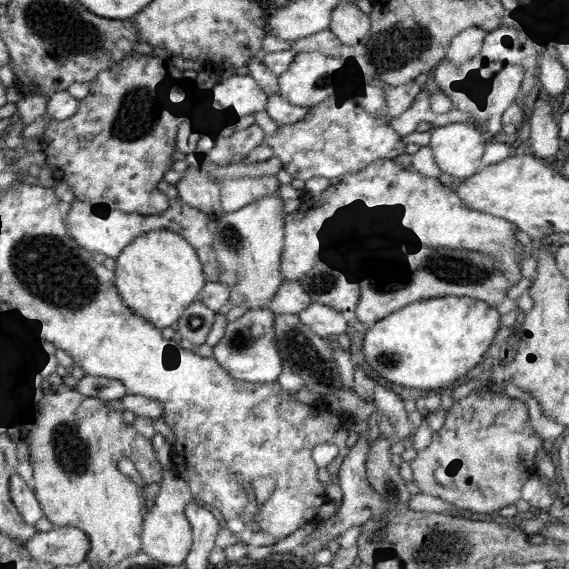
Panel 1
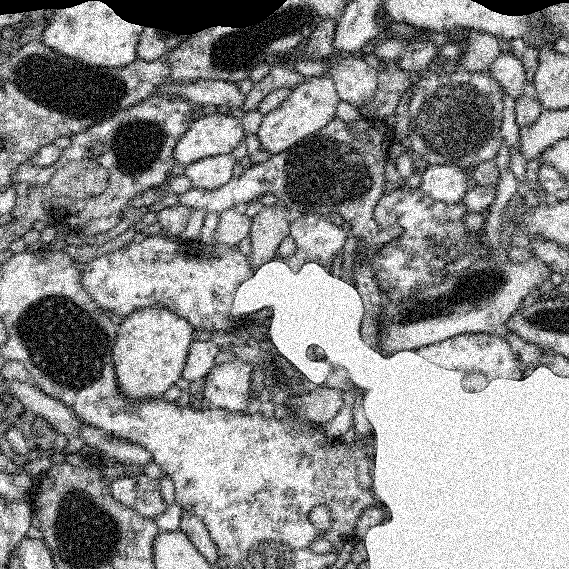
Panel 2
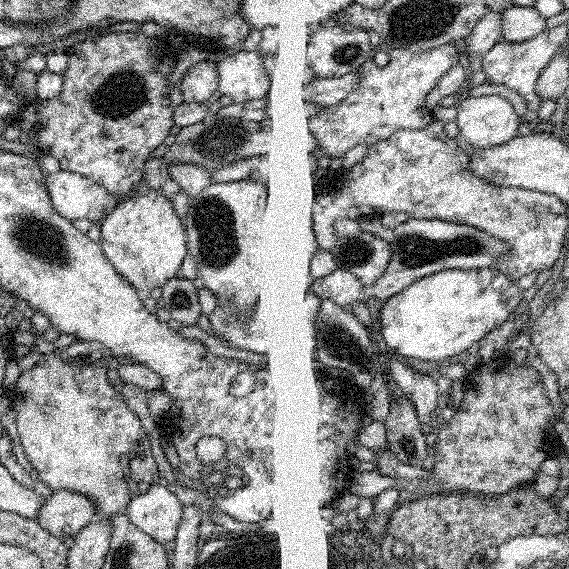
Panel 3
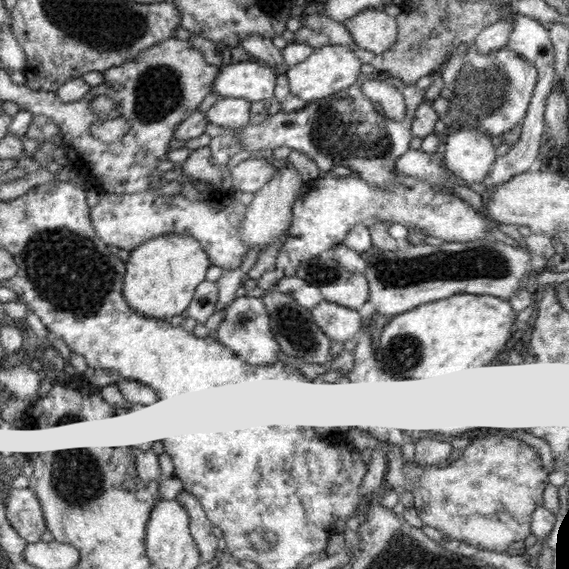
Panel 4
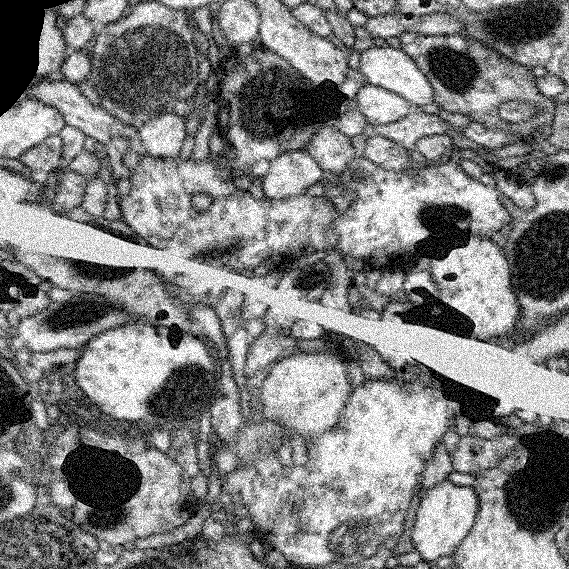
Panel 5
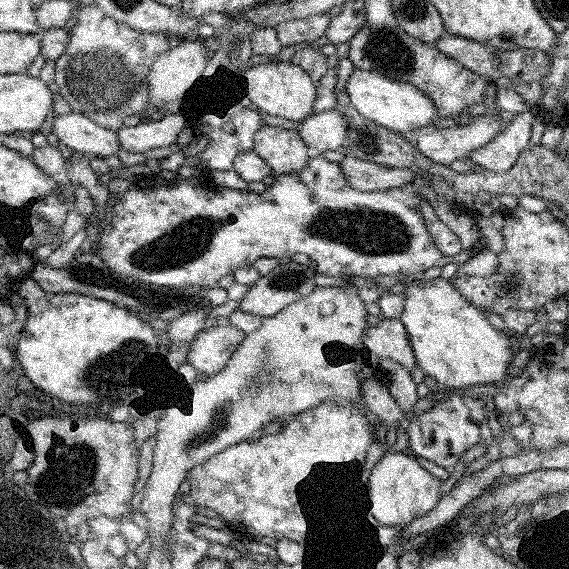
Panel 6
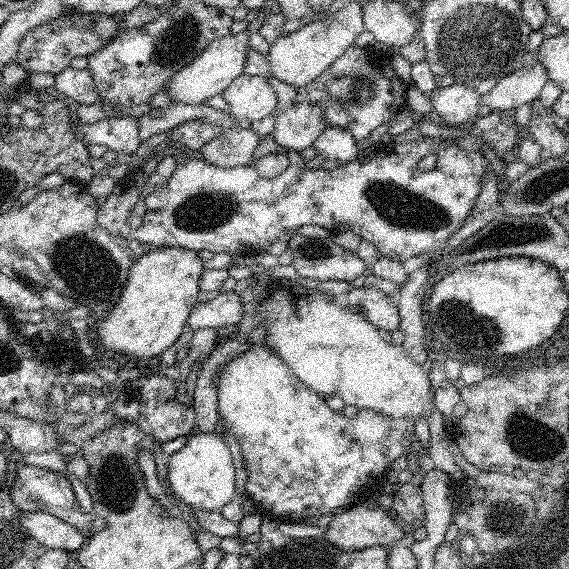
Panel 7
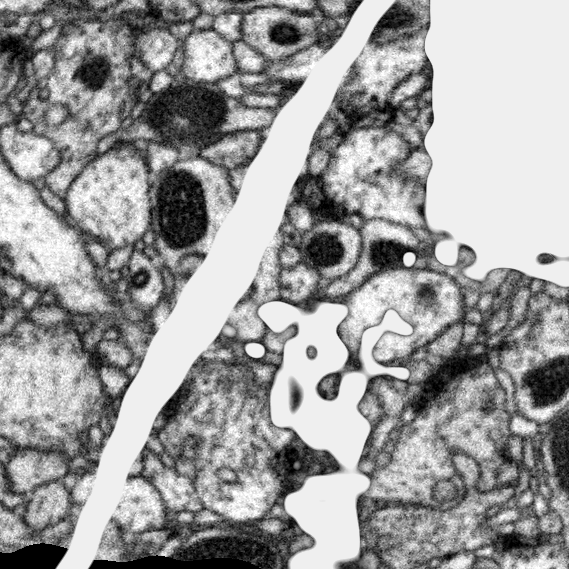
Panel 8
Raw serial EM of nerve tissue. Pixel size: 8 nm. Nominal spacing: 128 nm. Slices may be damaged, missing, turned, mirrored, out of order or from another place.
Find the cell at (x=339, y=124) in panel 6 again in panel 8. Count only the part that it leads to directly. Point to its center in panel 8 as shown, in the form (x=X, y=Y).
(x=155, y=49)

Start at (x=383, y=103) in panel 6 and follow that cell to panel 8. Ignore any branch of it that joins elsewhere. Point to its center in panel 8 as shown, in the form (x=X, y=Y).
(x=208, y=58)

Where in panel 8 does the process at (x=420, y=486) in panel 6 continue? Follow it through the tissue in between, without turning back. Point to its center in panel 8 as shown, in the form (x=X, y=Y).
(x=135, y=504)

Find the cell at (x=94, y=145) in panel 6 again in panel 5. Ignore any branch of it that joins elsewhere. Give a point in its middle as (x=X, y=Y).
(x=63, y=95)

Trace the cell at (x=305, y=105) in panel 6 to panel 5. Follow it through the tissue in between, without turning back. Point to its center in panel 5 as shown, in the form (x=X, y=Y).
(x=317, y=59)

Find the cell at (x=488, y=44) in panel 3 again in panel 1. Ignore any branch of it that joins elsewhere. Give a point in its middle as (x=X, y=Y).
(x=467, y=46)

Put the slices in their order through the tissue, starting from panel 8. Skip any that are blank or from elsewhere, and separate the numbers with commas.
8, 3, 1, 4, 2, 5, 7, 6

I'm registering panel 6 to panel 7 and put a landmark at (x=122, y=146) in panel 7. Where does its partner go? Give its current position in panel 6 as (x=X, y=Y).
(x=464, y=168)

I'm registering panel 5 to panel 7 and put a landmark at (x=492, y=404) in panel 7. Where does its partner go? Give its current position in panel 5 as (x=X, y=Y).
(x=147, y=475)

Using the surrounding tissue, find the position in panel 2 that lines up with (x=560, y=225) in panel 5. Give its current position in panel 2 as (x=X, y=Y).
(x=55, y=315)

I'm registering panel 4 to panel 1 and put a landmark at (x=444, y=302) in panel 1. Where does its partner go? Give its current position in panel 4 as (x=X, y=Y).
(x=453, y=298)

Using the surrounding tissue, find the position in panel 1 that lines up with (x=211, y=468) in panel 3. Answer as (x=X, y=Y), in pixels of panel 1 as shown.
(x=223, y=496)

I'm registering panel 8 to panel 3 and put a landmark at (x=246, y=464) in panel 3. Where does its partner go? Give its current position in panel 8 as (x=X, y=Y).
(x=237, y=457)

